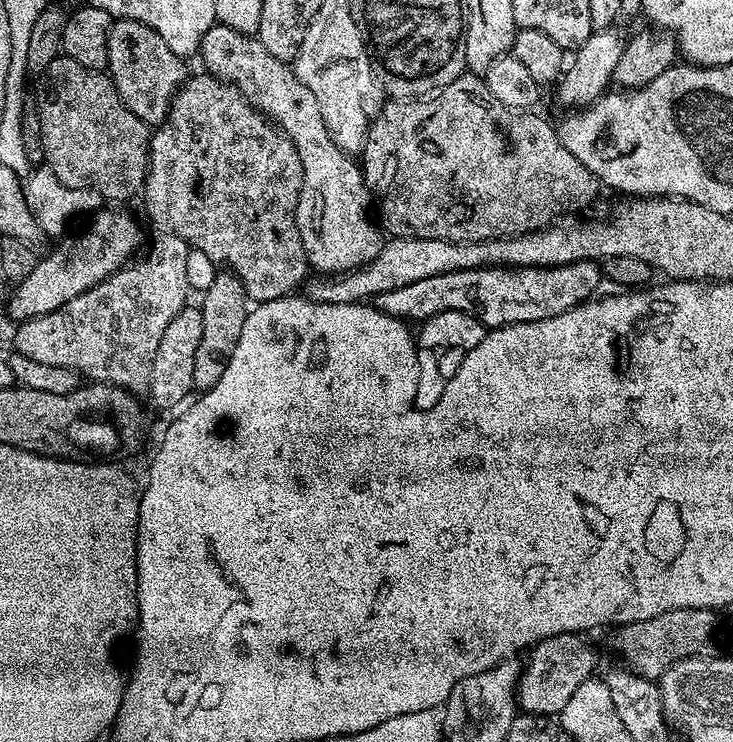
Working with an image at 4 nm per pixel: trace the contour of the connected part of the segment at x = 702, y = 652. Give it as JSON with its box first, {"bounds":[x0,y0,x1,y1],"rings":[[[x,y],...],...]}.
{"bounds":[616,608,716,678],"rings":[[[683,608],[666,610],[658,618],[646,618],[646,622],[630,622],[619,625],[616,632],[616,648],[625,665],[639,676],[659,678],[670,666],[680,660],[706,656],[716,644],[716,616],[710,608]]]}

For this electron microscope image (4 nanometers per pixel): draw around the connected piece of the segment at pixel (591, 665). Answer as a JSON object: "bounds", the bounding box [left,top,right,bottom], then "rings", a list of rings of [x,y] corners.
{"bounds":[517,633,596,716],"rings":[[[579,633],[555,635],[533,645],[530,658],[521,671],[517,684],[517,703],[529,715],[554,716],[566,706],[582,682],[591,679],[596,666],[596,652]]]}

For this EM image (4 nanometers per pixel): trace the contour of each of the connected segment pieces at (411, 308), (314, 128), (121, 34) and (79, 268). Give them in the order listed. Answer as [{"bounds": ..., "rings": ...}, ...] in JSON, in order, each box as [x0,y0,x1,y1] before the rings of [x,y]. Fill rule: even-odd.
[{"bounds":[378,260,602,329],"rings":[[[575,260],[573,264],[556,264],[553,268],[474,268],[458,270],[450,274],[434,274],[434,278],[422,278],[422,282],[414,282],[410,286],[402,286],[398,290],[383,292],[378,298],[379,311],[397,317],[405,322],[423,322],[434,314],[442,314],[446,310],[472,312],[484,323],[485,329],[505,328],[507,324],[522,322],[538,322],[546,318],[554,318],[584,301],[597,295],[596,287],[602,281],[602,268],[594,260]]]},{"bounds":[198,22,382,274],"rings":[[[219,22],[206,30],[200,40],[198,57],[204,63],[203,71],[209,76],[217,76],[227,84],[234,85],[258,111],[264,113],[281,132],[286,133],[290,142],[298,150],[298,158],[302,162],[302,190],[296,211],[296,225],[302,238],[304,253],[309,265],[316,268],[320,274],[339,274],[348,272],[351,268],[361,268],[378,254],[382,243],[381,229],[377,221],[368,217],[370,208],[370,193],[364,184],[364,174],[359,163],[356,164],[351,155],[343,152],[334,142],[330,130],[326,130],[326,122],[322,122],[322,110],[318,110],[318,98],[310,94],[307,86],[296,76],[291,63],[274,58],[266,46],[255,35],[238,30],[230,30],[230,26]]]},{"bounds":[106,19,186,126],"rings":[[[113,19],[106,38],[107,75],[118,90],[122,102],[140,121],[149,126],[164,123],[176,92],[186,79],[185,61],[150,26],[133,20]]]},{"bounds":[7,208,140,322],"rings":[[[104,208],[89,220],[90,224],[74,240],[42,256],[34,270],[20,284],[15,285],[14,293],[7,297],[7,315],[11,321],[23,322],[30,317],[40,317],[60,309],[70,299],[112,276],[133,257],[132,252],[140,242],[140,228],[130,215],[124,212],[112,213]]]}]

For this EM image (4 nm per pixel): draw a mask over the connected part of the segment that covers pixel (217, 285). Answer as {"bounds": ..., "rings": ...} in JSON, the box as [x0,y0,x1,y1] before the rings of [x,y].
{"bounds":[192,270,250,390],"rings":[[[231,270],[217,271],[214,282],[210,282],[201,300],[204,301],[199,301],[198,307],[202,314],[202,338],[198,341],[198,350],[194,354],[192,387],[207,390],[216,385],[218,378],[226,374],[226,366],[230,366],[234,346],[238,346],[238,338],[242,338],[242,326],[246,326],[250,301],[247,290]]]}

